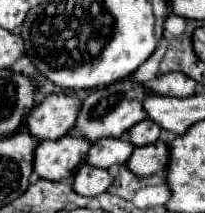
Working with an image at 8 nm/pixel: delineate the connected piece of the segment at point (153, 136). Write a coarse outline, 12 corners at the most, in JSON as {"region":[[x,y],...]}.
{"region":[[144,119],[130,131],[130,143],[136,147],[160,139],[158,123]]}

